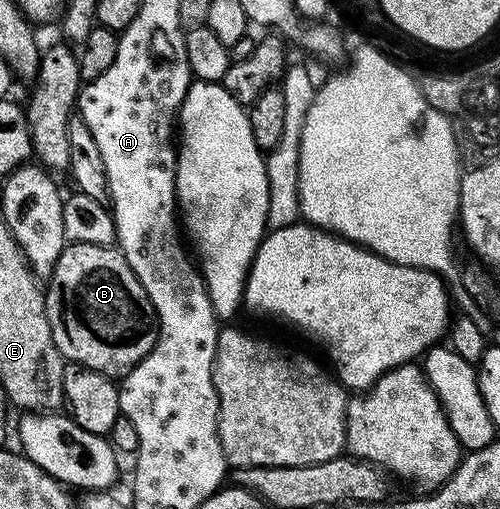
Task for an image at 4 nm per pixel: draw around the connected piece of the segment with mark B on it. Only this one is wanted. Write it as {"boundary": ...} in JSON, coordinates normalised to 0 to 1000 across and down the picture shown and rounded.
{"boundary":[[[158,475],[132,481],[90,556],[88,576],[104,668],[132,711],[150,711],[168,723],[184,723],[184,731],[242,747],[280,715],[280,707],[288,707],[288,699],[296,699],[296,692],[304,692],[316,666],[316,623],[304,605],[304,589],[296,589],[296,574],[288,574],[244,493],[228,483]]]}

